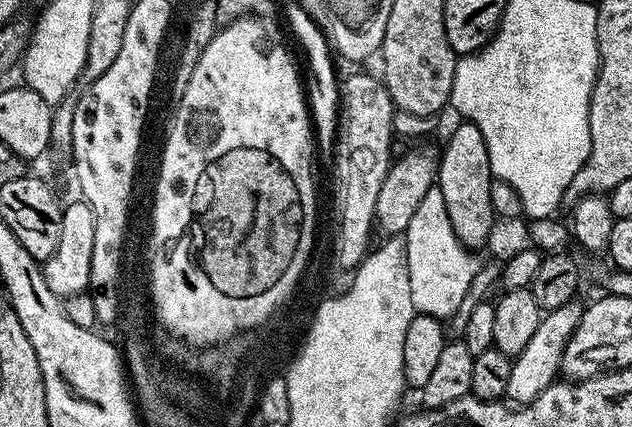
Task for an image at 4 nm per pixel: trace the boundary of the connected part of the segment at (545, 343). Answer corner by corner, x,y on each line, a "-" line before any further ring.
571,299
563,306
548,309
542,315
535,334
531,336
531,342
527,342
527,346
513,360
511,379
507,382
505,395
514,405
524,406
531,403
558,379
563,362
563,350
567,350
567,342
581,321
583,308
577,303
576,299

